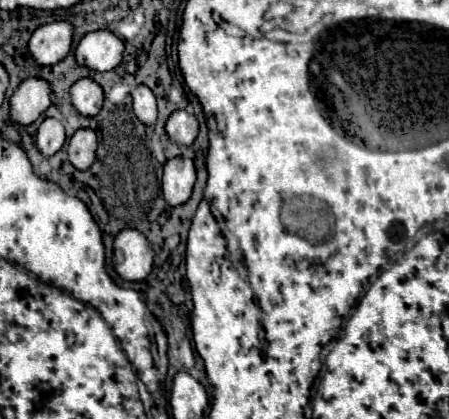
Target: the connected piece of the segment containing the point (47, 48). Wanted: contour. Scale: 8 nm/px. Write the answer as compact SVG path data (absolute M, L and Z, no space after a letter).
M54 21L34 31L28 47L36 63L54 65L70 53L72 39L74 39L74 25L68 21Z

